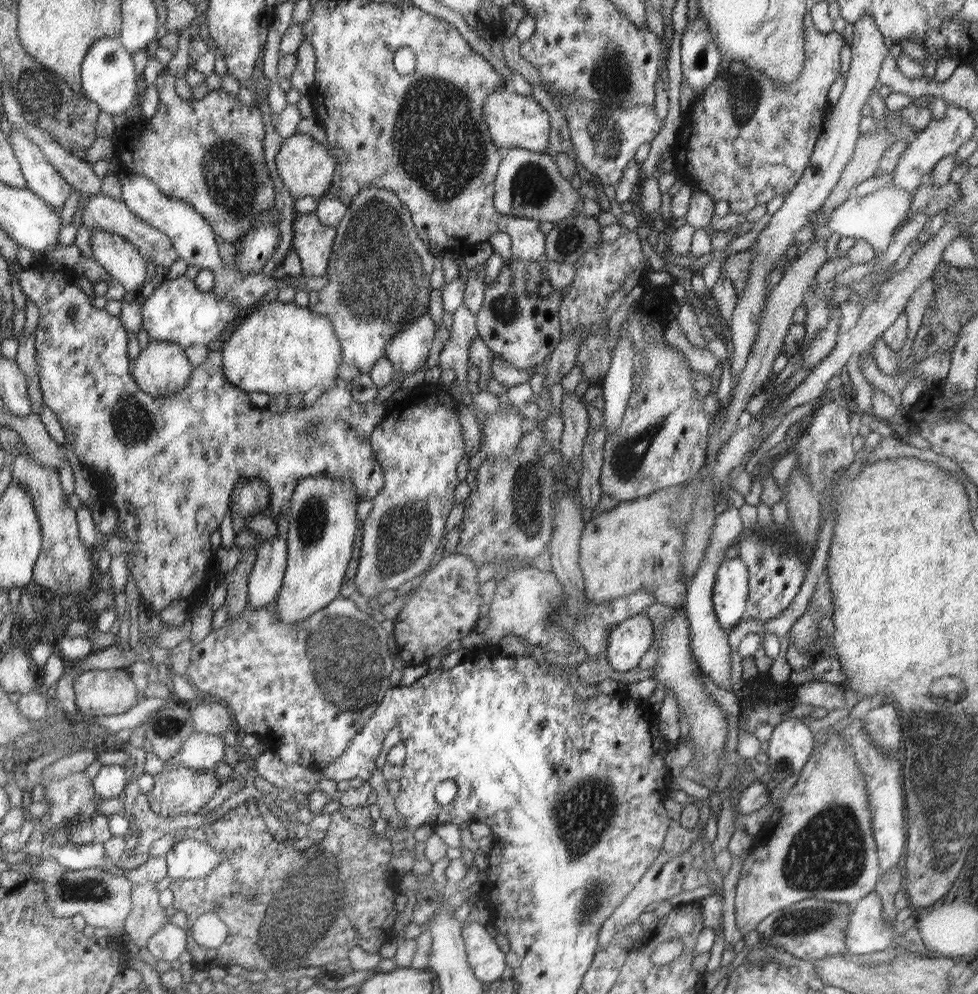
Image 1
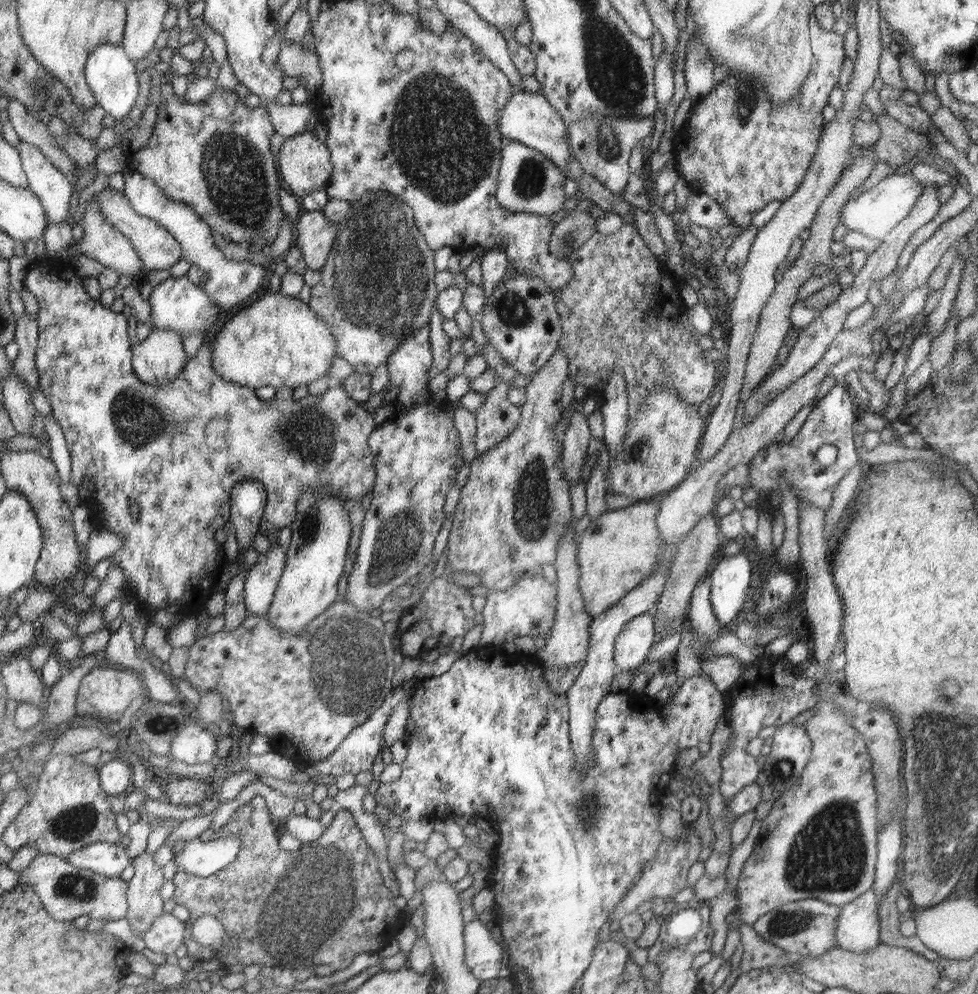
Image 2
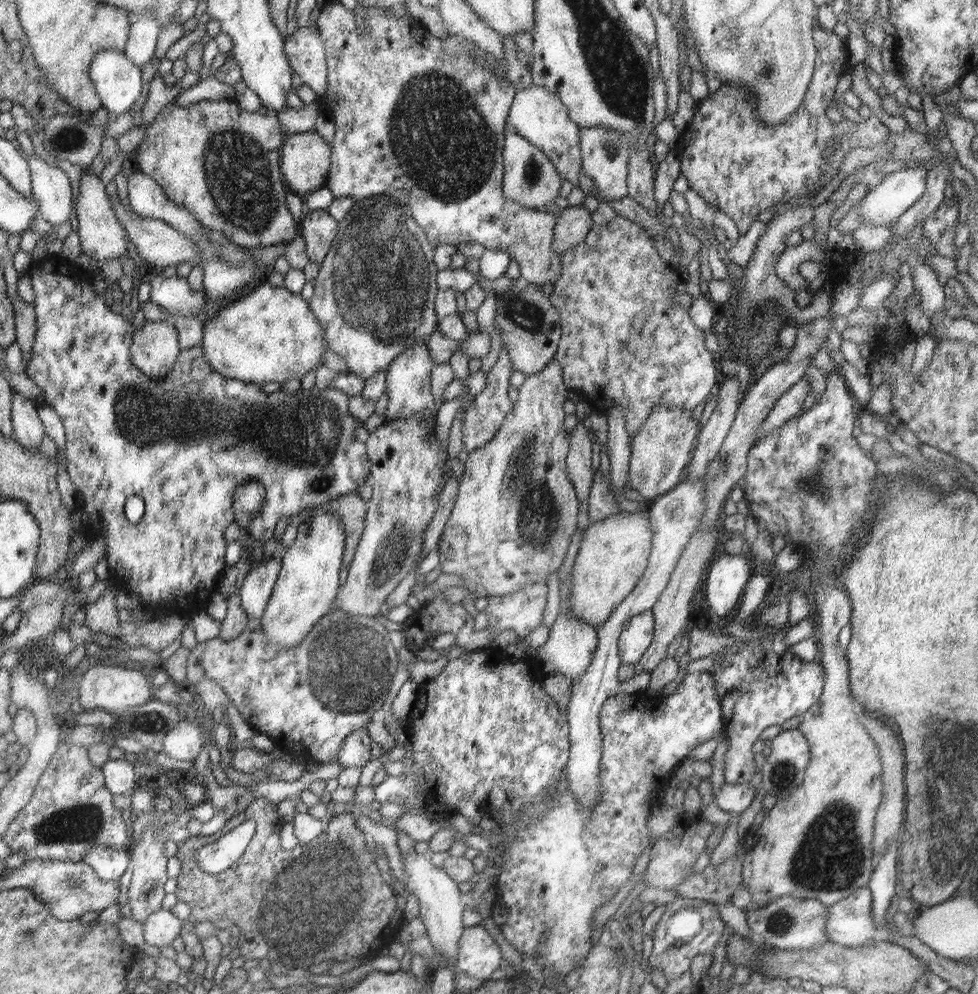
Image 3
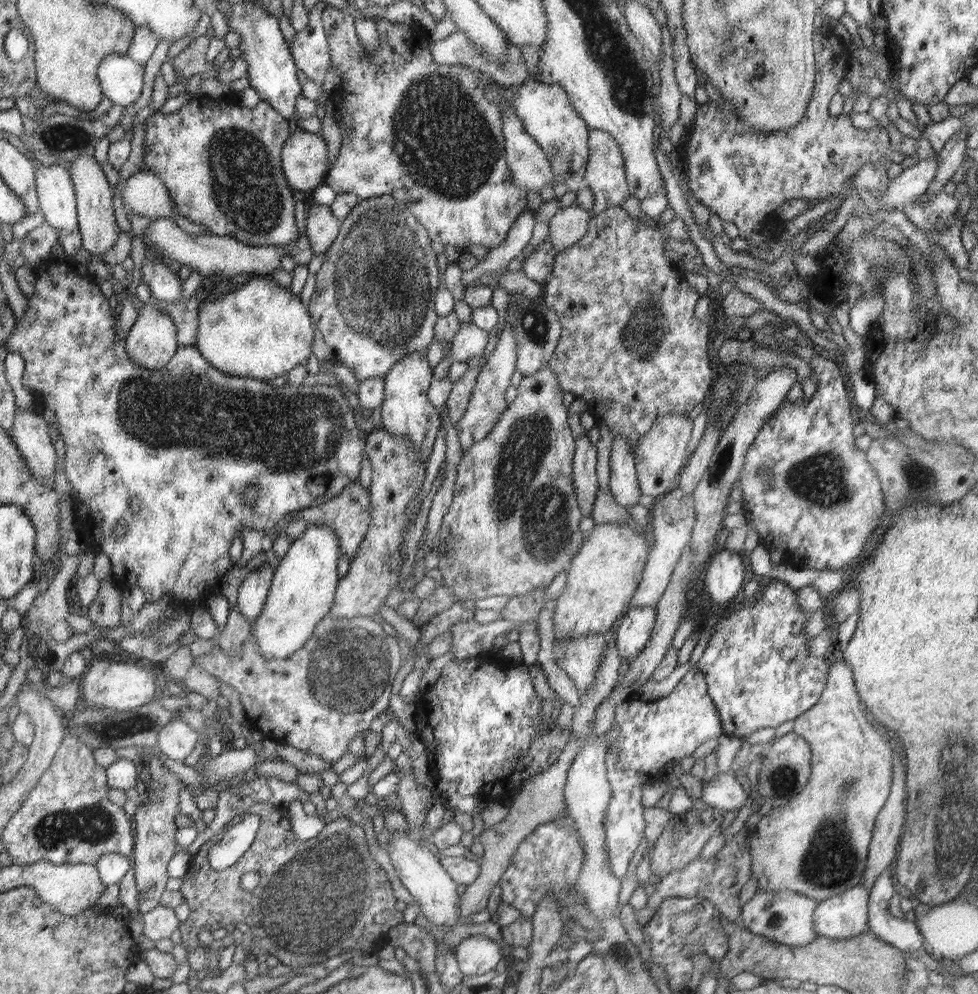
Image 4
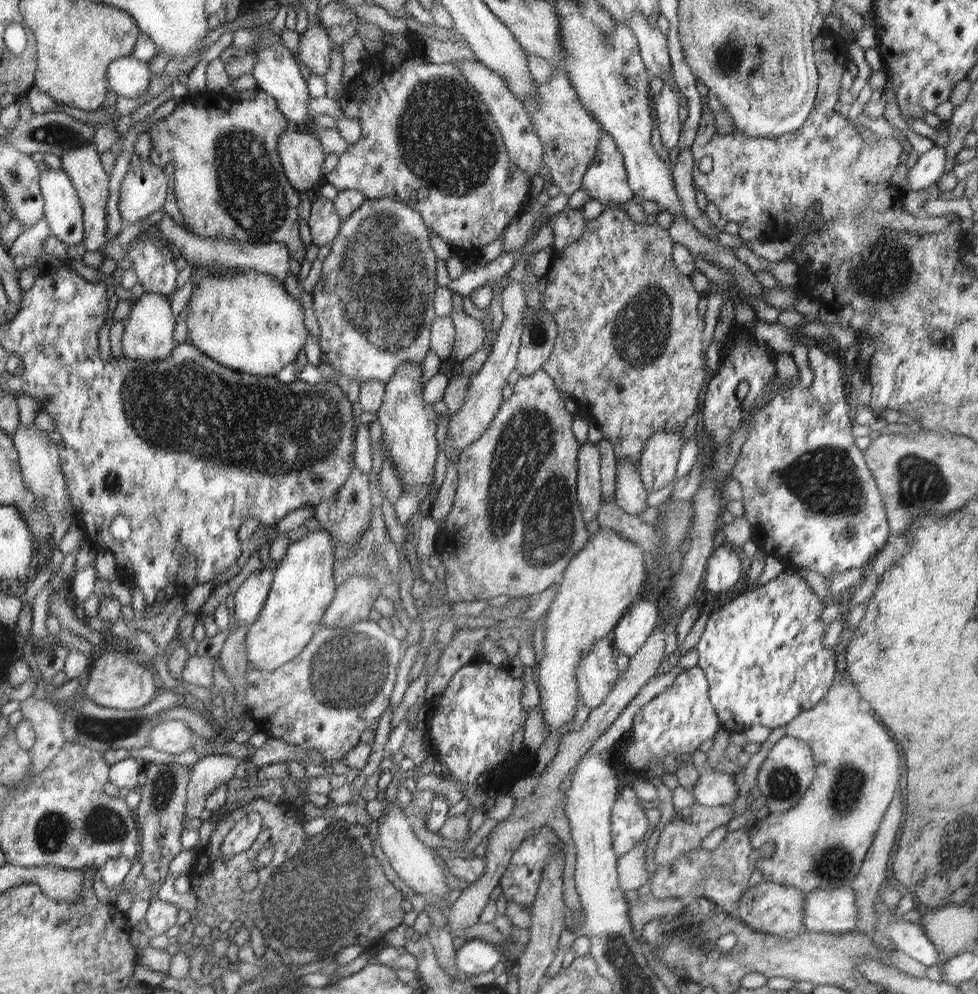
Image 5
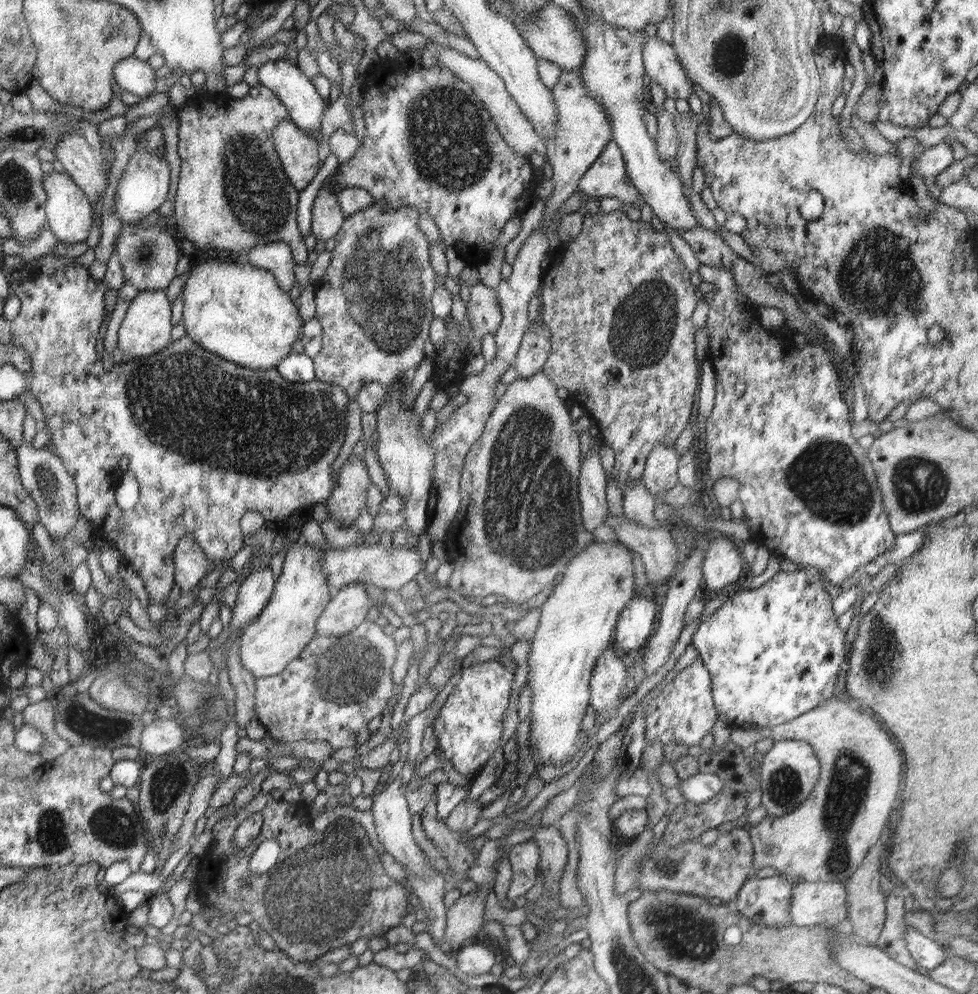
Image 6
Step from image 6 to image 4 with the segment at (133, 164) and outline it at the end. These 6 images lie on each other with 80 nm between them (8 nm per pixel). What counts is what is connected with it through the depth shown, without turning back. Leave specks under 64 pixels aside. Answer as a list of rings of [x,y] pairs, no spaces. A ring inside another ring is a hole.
[[[143,170],[130,176],[120,192],[127,214],[146,216],[146,218],[170,218],[175,213],[175,204],[168,196],[168,188],[160,175],[152,170]]]

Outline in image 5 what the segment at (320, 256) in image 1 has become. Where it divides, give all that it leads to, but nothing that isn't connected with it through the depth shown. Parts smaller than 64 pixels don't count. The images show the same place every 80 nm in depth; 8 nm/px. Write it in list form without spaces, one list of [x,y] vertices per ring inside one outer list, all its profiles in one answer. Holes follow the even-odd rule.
[[[318,194],[316,200],[312,202],[307,223],[311,230],[311,244],[321,247],[340,236],[344,219],[337,213],[332,200],[324,199]]]

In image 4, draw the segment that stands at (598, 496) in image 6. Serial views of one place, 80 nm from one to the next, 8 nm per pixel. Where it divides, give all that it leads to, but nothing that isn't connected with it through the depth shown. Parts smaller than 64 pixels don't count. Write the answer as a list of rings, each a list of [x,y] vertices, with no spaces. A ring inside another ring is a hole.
[[[588,435],[575,437],[575,451],[571,461],[571,477],[579,507],[583,516],[591,516],[599,482],[597,481],[597,446],[592,444]]]

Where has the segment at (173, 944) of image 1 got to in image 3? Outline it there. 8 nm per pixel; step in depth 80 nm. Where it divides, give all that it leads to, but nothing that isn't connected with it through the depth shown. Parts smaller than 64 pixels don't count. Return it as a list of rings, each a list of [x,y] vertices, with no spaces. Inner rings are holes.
[[[159,910],[152,914],[143,924],[144,940],[161,949],[172,945],[183,930],[183,920],[175,916],[170,910]]]

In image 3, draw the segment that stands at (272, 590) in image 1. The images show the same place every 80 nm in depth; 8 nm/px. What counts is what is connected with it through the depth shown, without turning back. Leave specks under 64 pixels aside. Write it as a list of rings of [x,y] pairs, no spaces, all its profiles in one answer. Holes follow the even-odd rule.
[[[264,557],[242,578],[240,600],[242,610],[249,618],[261,619],[280,573],[281,558]]]

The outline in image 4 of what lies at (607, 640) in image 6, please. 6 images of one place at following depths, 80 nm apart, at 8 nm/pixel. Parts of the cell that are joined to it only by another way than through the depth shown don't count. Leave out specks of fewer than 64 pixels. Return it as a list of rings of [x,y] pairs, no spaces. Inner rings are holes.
[[[604,523],[595,526],[585,538],[578,553],[572,558],[566,570],[568,576],[566,588],[556,600],[553,628],[557,641],[565,643],[564,640],[569,641],[577,636],[606,634],[623,617],[642,580],[649,556],[648,541],[649,533],[634,532],[634,528],[622,526],[622,523]]]

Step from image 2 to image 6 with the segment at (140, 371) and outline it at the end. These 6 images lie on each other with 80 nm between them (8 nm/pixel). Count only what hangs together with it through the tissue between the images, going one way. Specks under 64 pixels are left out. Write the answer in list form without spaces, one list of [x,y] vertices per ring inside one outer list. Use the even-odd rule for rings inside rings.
[[[156,290],[156,292],[139,291],[130,301],[128,311],[126,311],[120,330],[118,330],[117,348],[129,358],[152,356],[170,345],[172,342],[170,332],[172,332],[170,300],[168,300],[166,292],[160,292],[160,290]]]

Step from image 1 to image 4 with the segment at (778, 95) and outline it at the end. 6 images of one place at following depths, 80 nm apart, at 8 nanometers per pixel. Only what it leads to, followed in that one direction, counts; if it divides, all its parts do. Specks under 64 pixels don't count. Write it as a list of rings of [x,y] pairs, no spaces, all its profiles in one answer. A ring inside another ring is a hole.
[[[830,26],[815,28],[813,41],[817,64],[816,86],[814,86],[810,104],[796,126],[776,133],[750,130],[736,116],[731,106],[728,110],[720,110],[718,105],[709,101],[697,105],[692,134],[685,147],[680,148],[683,170],[686,170],[685,174],[688,178],[688,189],[696,196],[697,201],[708,206],[722,221],[733,222],[738,227],[740,238],[748,238],[758,228],[760,221],[768,220],[768,216],[774,214],[776,208],[782,206],[787,200],[801,199],[811,200],[811,202],[813,200],[816,206],[818,202],[824,202],[833,196],[834,198],[842,196],[844,202],[854,190],[852,176],[868,162],[879,164],[880,158],[890,146],[888,132],[880,124],[870,130],[858,129],[853,126],[849,117],[830,116],[829,104],[834,94],[839,92],[839,85],[848,67],[844,67],[844,64],[836,64],[836,60],[842,58],[846,50]],[[704,162],[708,162],[705,170],[701,167]]]

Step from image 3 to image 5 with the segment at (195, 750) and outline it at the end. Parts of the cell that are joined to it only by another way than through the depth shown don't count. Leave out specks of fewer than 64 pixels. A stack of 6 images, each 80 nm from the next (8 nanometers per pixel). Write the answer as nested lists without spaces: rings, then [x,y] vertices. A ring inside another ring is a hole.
[[[165,718],[149,734],[148,746],[178,756],[193,746],[195,738],[196,735],[186,722]]]

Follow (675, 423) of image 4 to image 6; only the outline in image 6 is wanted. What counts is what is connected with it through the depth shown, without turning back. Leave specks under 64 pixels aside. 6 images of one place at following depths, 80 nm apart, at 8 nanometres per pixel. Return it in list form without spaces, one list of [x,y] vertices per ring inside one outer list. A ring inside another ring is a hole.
[[[658,443],[652,447],[641,476],[641,481],[651,495],[670,490],[679,483],[677,475],[679,457],[672,443]]]

